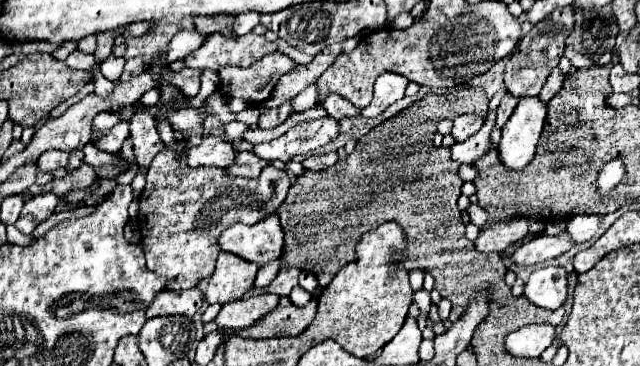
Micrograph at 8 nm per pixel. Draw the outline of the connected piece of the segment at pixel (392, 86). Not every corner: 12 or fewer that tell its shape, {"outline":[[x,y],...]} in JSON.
{"outline":[[391,71],[375,81],[373,101],[363,117],[377,117],[403,99],[407,77]]}

